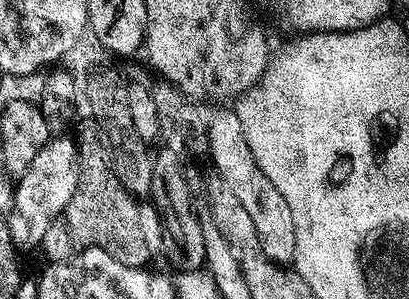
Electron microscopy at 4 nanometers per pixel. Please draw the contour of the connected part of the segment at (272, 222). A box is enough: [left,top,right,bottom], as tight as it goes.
[207,108,297,264]

